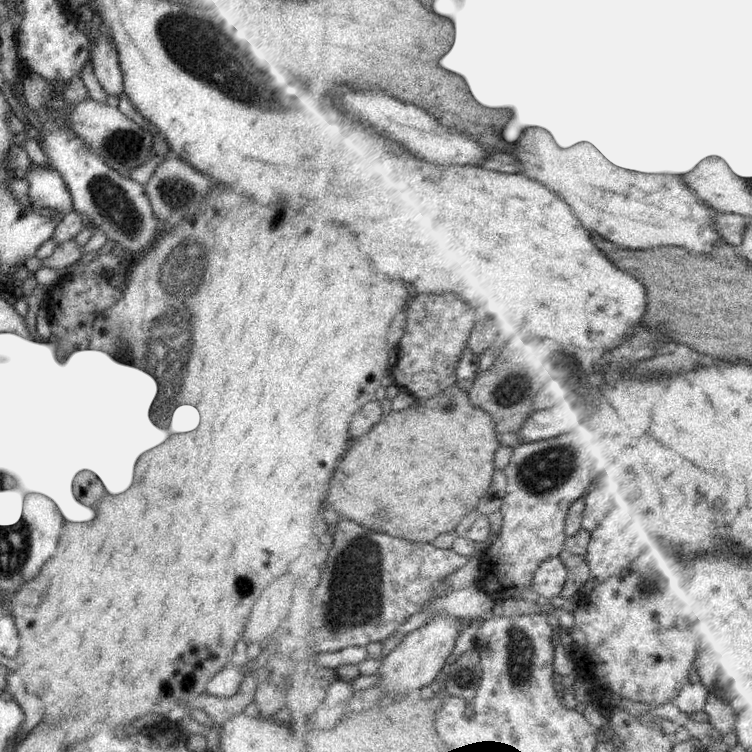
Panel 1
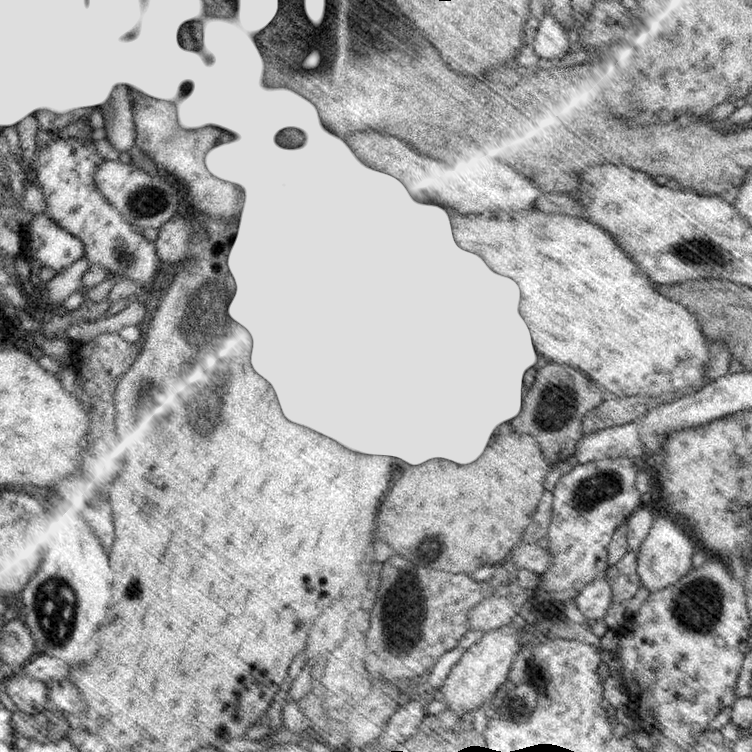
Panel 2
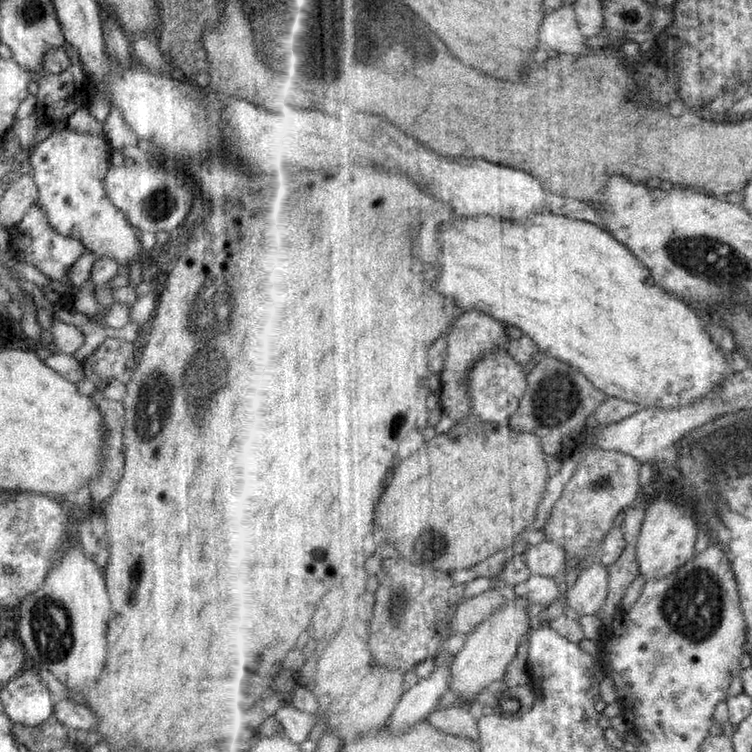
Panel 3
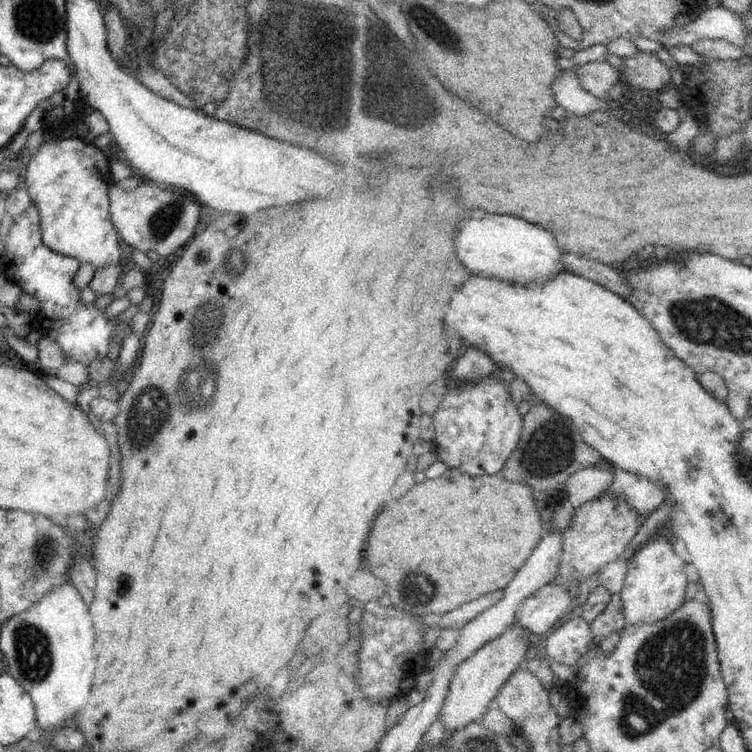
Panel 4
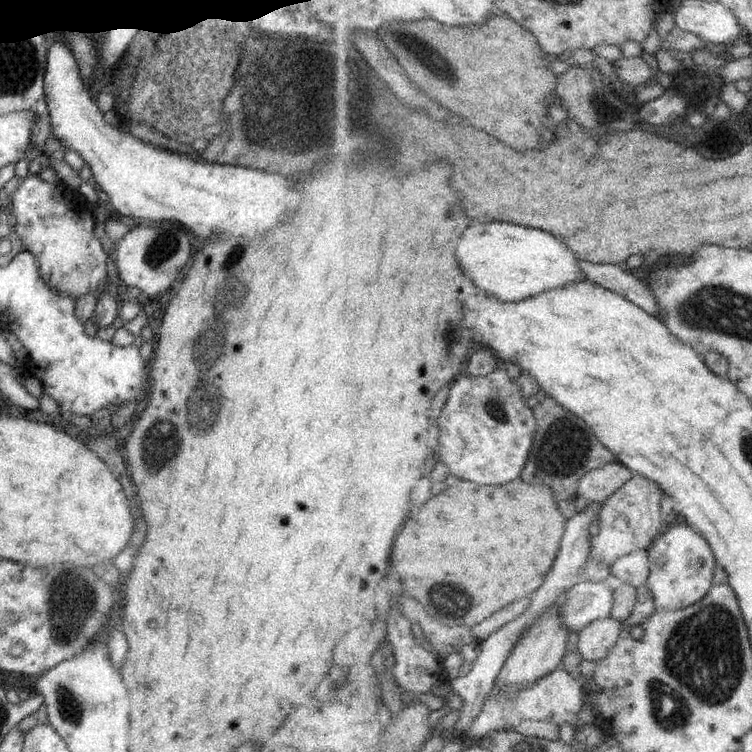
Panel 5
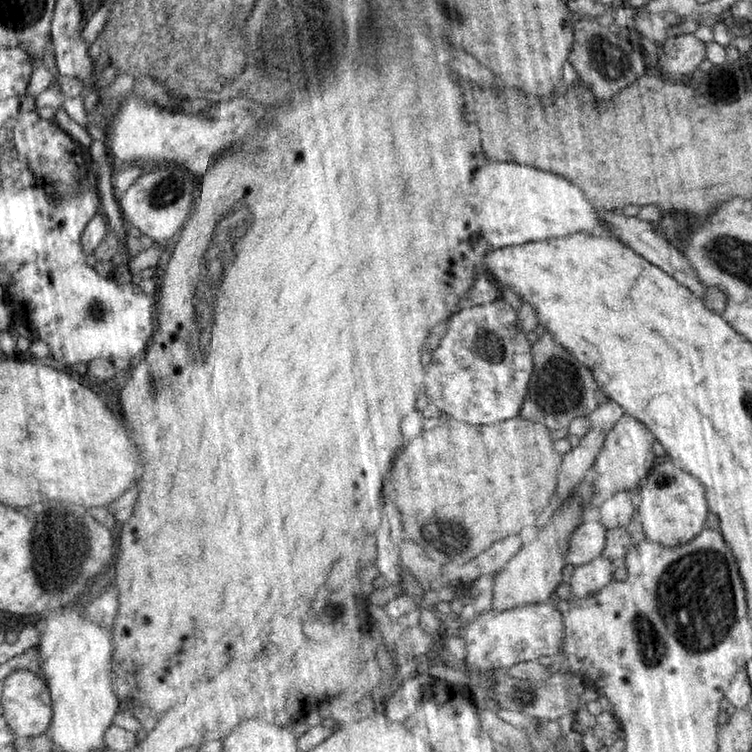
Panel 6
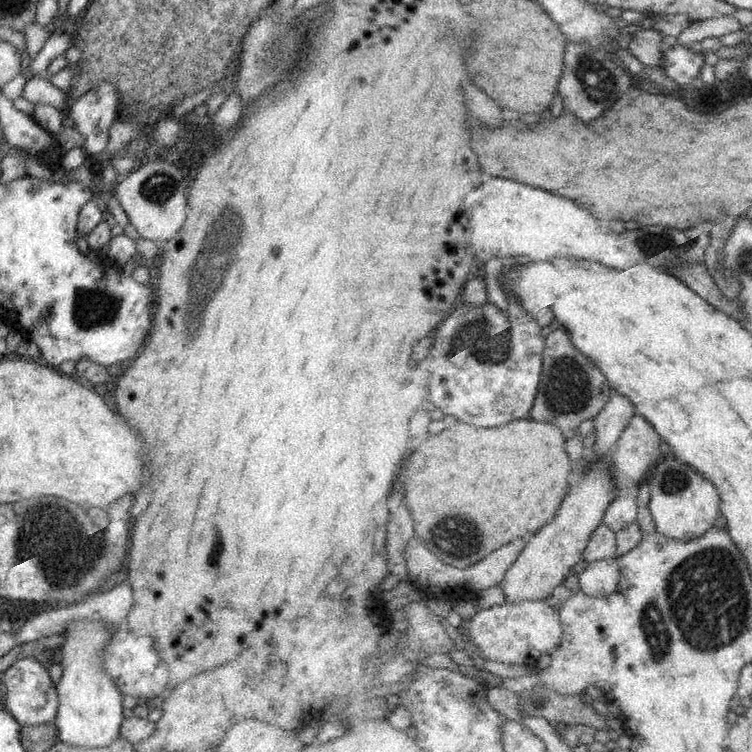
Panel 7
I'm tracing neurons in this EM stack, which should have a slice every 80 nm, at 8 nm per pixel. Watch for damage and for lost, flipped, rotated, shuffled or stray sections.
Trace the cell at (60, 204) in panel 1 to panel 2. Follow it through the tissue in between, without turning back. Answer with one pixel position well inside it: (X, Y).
(56, 249)

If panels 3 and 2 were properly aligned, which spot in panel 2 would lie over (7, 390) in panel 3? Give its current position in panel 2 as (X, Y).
(1, 389)

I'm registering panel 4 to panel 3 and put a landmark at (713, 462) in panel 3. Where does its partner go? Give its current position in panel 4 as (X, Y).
(700, 523)

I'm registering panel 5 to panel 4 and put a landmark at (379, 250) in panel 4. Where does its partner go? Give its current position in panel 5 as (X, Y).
(376, 268)

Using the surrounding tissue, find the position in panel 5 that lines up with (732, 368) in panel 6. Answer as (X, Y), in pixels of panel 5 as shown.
(734, 419)

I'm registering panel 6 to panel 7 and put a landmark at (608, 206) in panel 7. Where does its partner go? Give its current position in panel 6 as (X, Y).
(620, 193)

